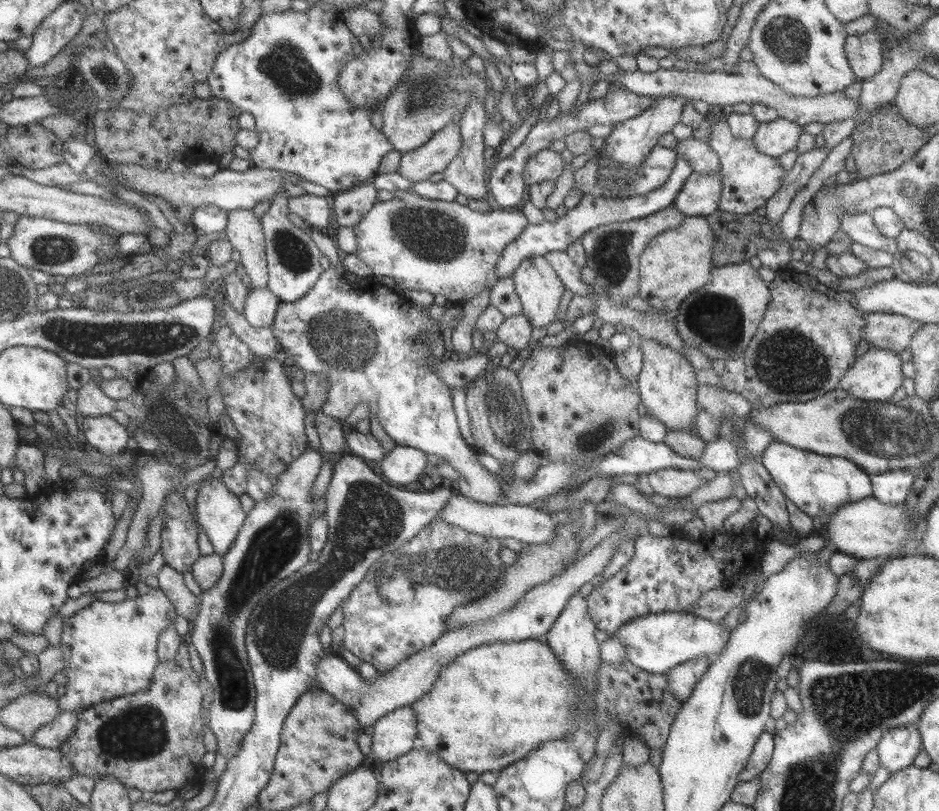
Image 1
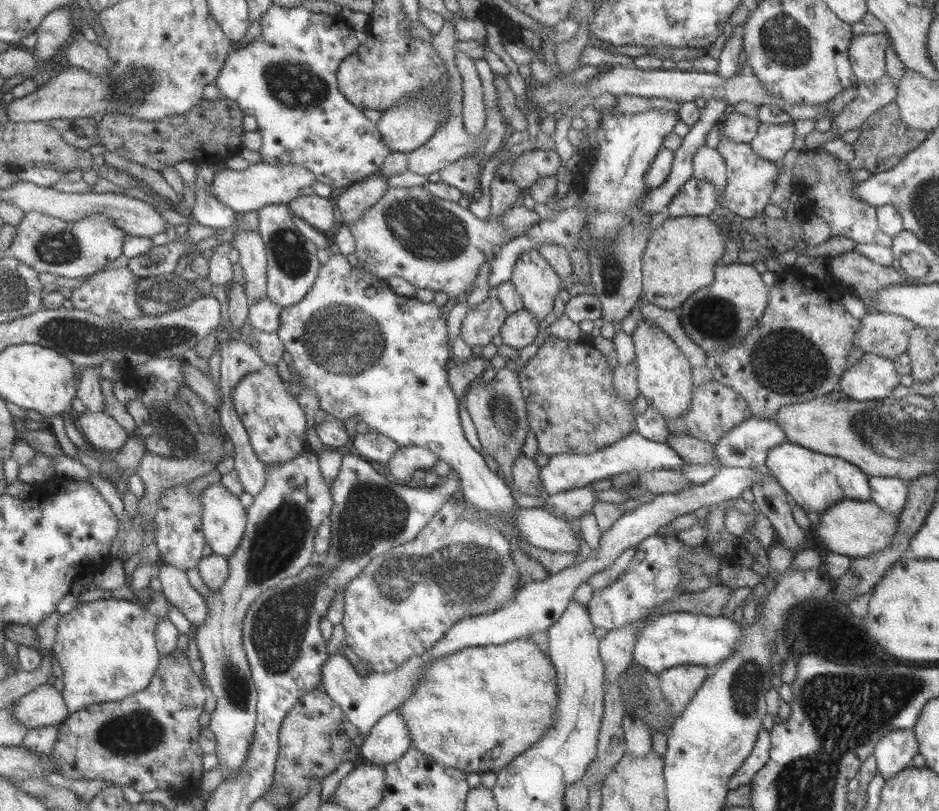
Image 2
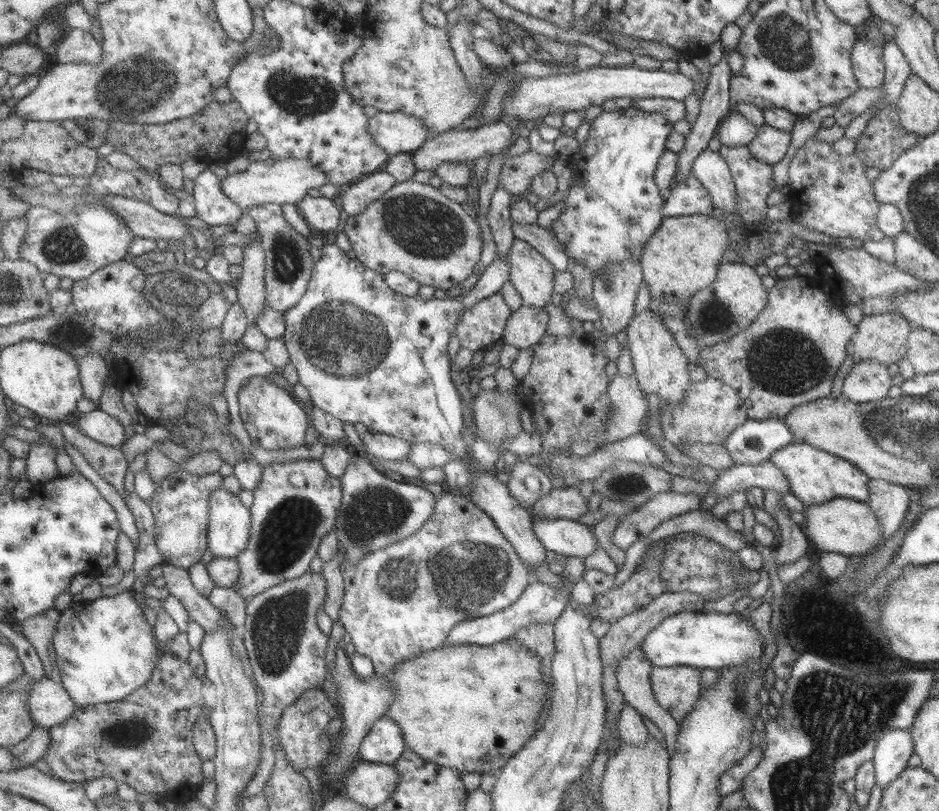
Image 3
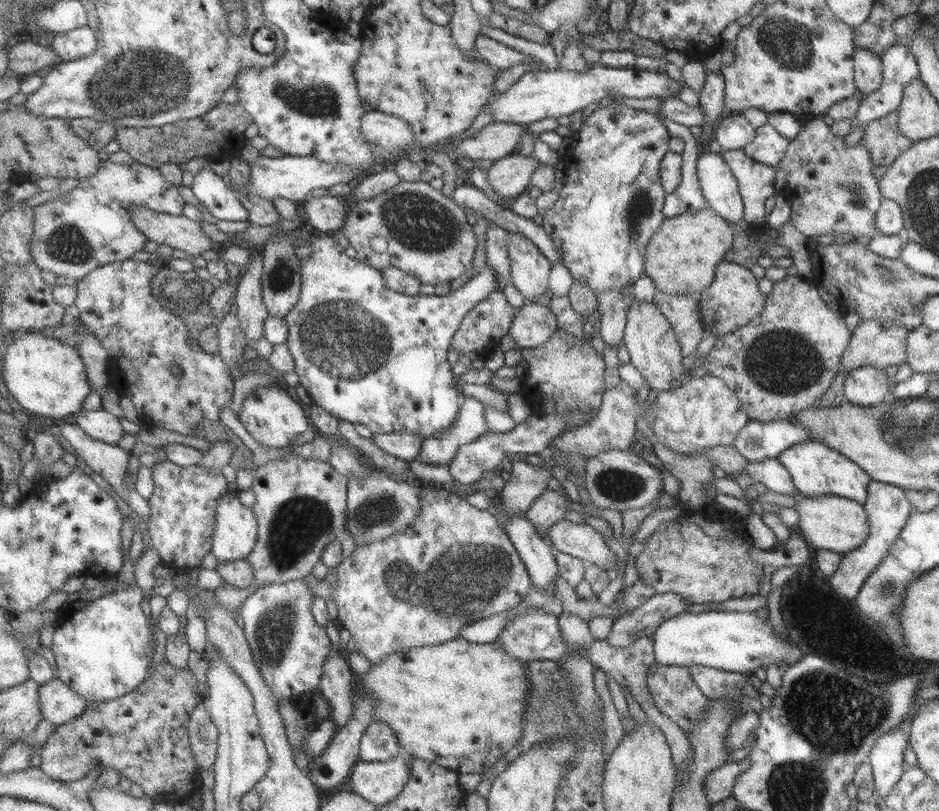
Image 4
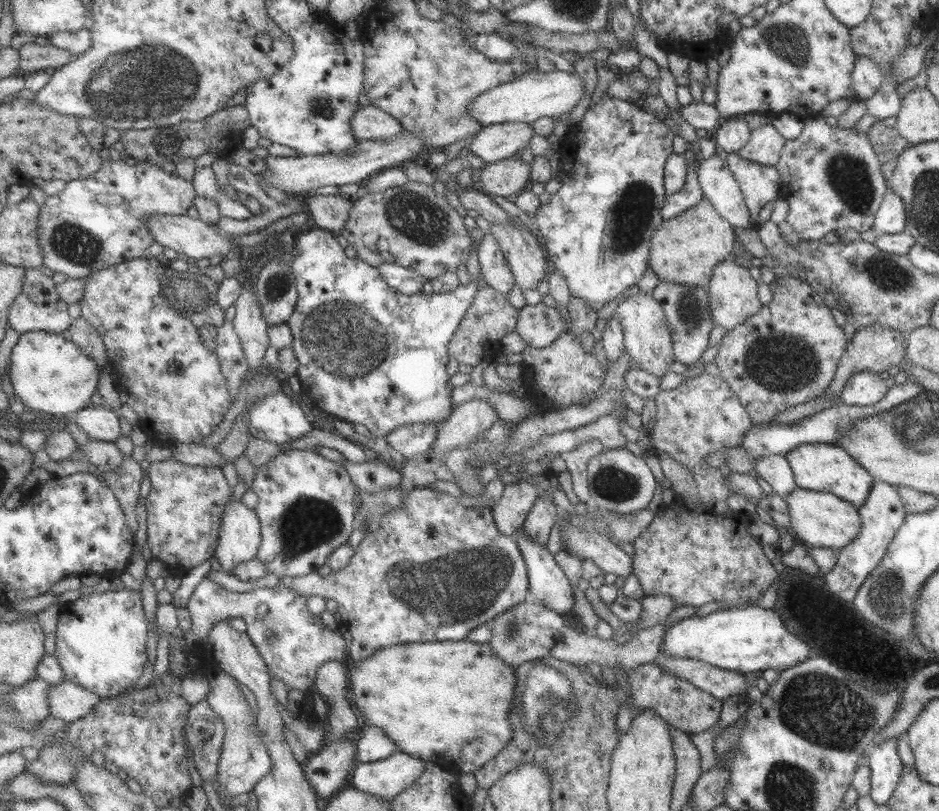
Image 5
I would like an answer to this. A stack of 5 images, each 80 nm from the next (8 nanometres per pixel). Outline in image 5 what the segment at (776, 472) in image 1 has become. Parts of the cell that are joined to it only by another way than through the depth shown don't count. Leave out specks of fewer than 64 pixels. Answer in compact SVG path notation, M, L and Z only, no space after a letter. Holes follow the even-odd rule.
M807 443L784 454L797 487L815 492L827 492L838 496L851 505L860 507L867 498L870 486L875 480L851 458L843 447L833 443Z

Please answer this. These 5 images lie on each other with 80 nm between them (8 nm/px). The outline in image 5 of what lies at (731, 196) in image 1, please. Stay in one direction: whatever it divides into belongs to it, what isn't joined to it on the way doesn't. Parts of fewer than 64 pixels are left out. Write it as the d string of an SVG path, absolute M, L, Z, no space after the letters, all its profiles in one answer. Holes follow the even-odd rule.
M728 152L724 160L733 178L737 181L744 204L749 210L749 219L757 225L759 211L767 202L775 201L782 180L774 166L765 166Z

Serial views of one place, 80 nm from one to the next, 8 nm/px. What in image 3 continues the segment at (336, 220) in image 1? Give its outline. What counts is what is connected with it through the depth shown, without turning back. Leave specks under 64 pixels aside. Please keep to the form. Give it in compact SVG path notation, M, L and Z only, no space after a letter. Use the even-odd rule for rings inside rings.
M378 169L363 175L361 180L351 184L343 194L340 195L341 210L346 217L355 216L365 210L365 206L375 202L387 190L390 190L396 180L383 169Z

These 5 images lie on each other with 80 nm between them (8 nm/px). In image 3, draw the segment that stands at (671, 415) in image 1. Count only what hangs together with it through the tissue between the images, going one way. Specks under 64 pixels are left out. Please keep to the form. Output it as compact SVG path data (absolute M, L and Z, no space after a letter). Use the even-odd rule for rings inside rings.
M643 310L639 314L632 315L624 332L632 358L633 375L641 392L656 394L660 401L664 400L667 404L677 404L684 397L684 391L689 384L688 359L677 347L663 321L651 312Z

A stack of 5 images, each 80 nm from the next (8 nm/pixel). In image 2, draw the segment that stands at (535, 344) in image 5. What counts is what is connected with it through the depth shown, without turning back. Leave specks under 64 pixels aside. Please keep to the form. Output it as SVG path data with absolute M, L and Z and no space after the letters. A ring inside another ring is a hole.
M523 308L508 314L504 321L498 336L503 345L515 349L530 345L542 328L541 323L537 323L534 316Z

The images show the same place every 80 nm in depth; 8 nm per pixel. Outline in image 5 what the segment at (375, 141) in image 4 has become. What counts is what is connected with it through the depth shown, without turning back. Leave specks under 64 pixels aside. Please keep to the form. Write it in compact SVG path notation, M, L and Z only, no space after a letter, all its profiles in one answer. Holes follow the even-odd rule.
M371 104L358 106L351 119L351 130L357 140L387 140L404 128L392 116Z

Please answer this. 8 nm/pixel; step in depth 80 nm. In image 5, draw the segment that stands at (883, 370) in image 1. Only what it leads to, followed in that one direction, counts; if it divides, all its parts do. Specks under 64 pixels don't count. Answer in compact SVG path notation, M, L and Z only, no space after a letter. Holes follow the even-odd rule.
M856 372L845 381L840 392L840 400L846 405L872 405L886 395L887 389L885 381L878 373Z

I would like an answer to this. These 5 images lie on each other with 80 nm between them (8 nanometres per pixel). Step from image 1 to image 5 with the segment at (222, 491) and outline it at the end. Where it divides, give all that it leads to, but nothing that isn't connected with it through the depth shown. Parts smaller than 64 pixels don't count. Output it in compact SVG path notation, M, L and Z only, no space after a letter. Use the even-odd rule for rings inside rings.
M233 498L224 504L220 519L214 557L220 568L232 575L236 564L254 558L261 540L260 522L254 509Z

